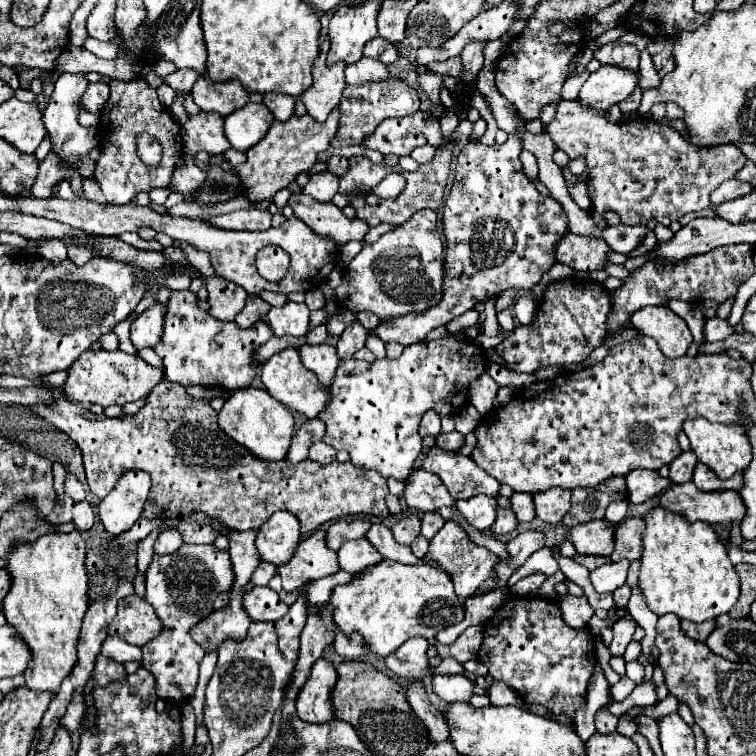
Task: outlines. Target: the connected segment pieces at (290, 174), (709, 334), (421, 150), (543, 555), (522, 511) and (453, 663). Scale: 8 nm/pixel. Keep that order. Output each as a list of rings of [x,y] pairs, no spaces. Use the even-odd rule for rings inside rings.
[[[338,108],[330,112],[326,122],[316,122],[308,114],[304,116],[294,114],[286,122],[274,120],[268,134],[246,152],[248,160],[236,168],[238,174],[242,174],[242,182],[246,182],[246,196],[250,200],[272,200],[272,196],[278,190],[286,188],[290,182],[294,182],[298,174],[308,172],[316,164],[318,154],[324,152],[334,140],[338,122],[340,122]]]
[[[708,318],[704,324],[704,340],[706,342],[716,342],[716,340],[726,340],[732,334],[732,326],[726,320],[718,318]]]
[[[418,147],[412,151],[410,156],[419,164],[426,164],[432,160],[434,154],[434,147]]]
[[[540,548],[509,578],[507,587],[512,587],[519,580],[536,573],[537,571],[544,572],[546,576],[552,576],[558,570],[558,560],[554,558],[550,548]]]
[[[516,492],[512,498],[512,510],[518,514],[518,520],[520,522],[532,522],[534,520],[534,500],[532,500],[532,494],[522,494],[522,492]]]
[[[444,659],[441,661],[438,667],[432,668],[432,672],[435,674],[463,674],[465,672],[463,664],[460,664],[456,660]]]

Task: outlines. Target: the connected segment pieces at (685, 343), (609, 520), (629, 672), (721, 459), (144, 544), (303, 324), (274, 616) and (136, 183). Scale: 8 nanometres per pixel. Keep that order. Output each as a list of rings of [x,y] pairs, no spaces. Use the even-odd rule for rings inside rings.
[[[668,306],[640,308],[638,312],[632,314],[630,322],[634,324],[636,330],[640,330],[640,334],[654,338],[660,350],[670,358],[684,356],[692,342],[688,324]]]
[[[622,500],[622,502],[612,502],[606,510],[606,524],[608,526],[618,526],[624,516],[626,516],[626,508],[628,508],[628,500]]]
[[[634,660],[634,662],[626,662],[626,676],[628,676],[630,680],[634,680],[636,684],[642,684],[642,676],[644,676],[644,668],[642,668],[642,664],[640,664],[638,660]]]
[[[698,418],[698,420],[686,420],[684,432],[690,438],[692,450],[698,456],[698,460],[706,464],[720,479],[728,479],[736,472],[746,470],[752,460],[752,448],[740,424],[734,422],[714,424],[706,422],[706,418]]]
[[[158,530],[150,532],[144,540],[138,542],[138,574],[144,574],[154,556],[154,542],[158,538]]]
[[[286,302],[284,306],[272,308],[266,316],[262,316],[264,322],[270,324],[276,336],[290,334],[290,336],[304,336],[310,324],[310,310],[306,304]]]
[[[268,586],[264,588],[252,588],[244,596],[244,610],[252,620],[280,620],[288,612],[288,604]]]
[[[136,78],[132,82],[118,82],[118,80],[110,82],[110,98],[100,112],[98,134],[100,134],[102,156],[96,162],[94,180],[98,182],[106,202],[110,204],[128,204],[142,190],[150,190],[154,186],[164,188],[170,182],[172,170],[182,158],[180,126],[172,120],[168,108],[160,104],[156,90],[150,88],[144,78]],[[140,132],[148,132],[162,142],[164,158],[158,168],[144,164],[138,157],[136,136]]]

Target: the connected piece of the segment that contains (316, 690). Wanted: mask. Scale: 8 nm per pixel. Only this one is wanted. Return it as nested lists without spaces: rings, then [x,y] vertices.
[[[324,658],[314,662],[308,680],[304,682],[304,686],[296,696],[296,714],[304,722],[322,724],[334,718],[330,706],[330,690],[334,682],[336,682],[334,666]]]

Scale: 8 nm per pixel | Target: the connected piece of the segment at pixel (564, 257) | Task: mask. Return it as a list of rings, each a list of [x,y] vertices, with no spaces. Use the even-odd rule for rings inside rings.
[[[569,232],[558,244],[556,258],[576,271],[592,272],[603,270],[610,251],[610,247],[601,239]]]

